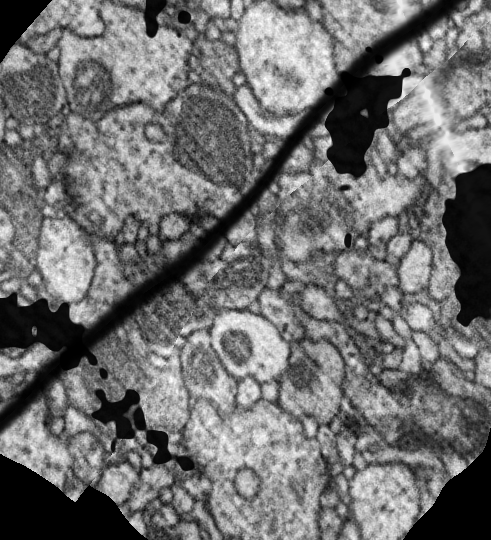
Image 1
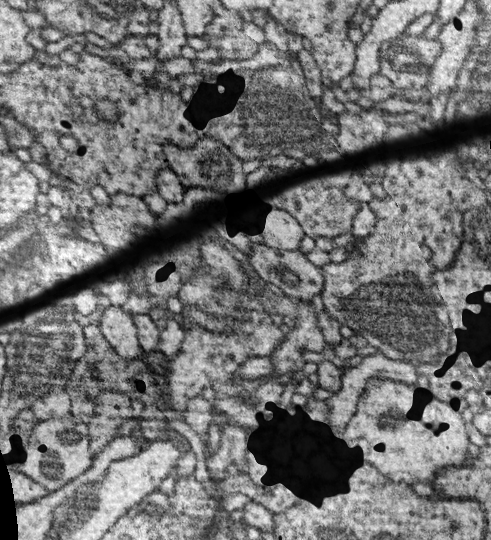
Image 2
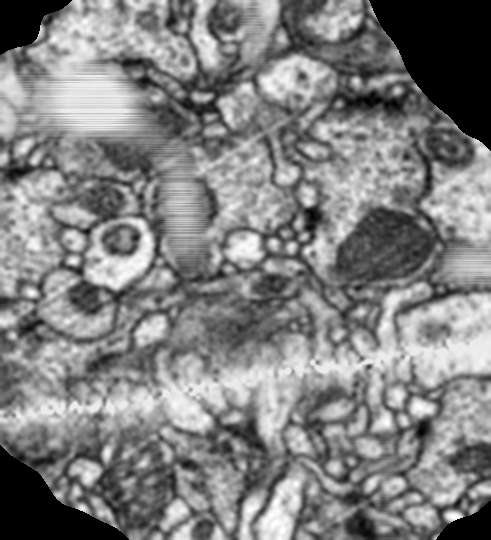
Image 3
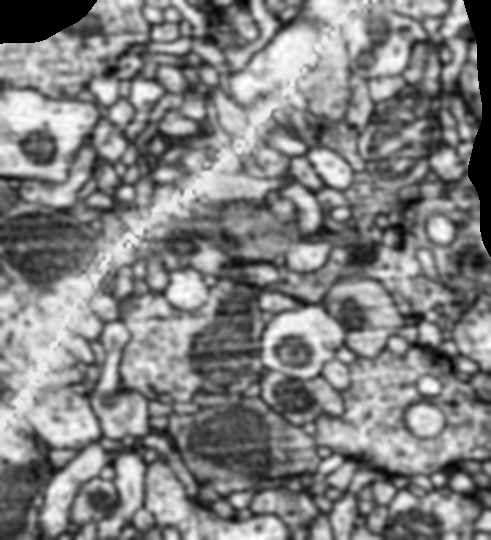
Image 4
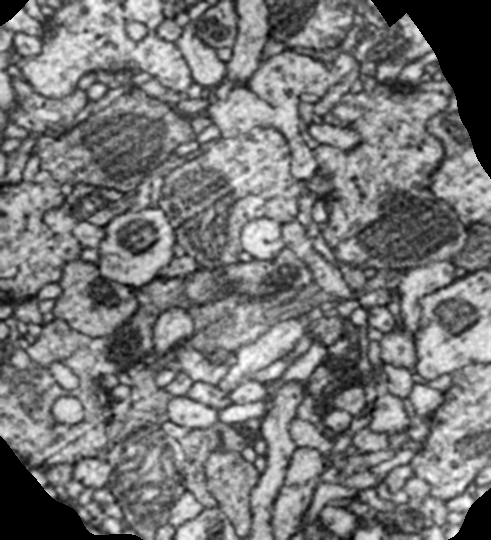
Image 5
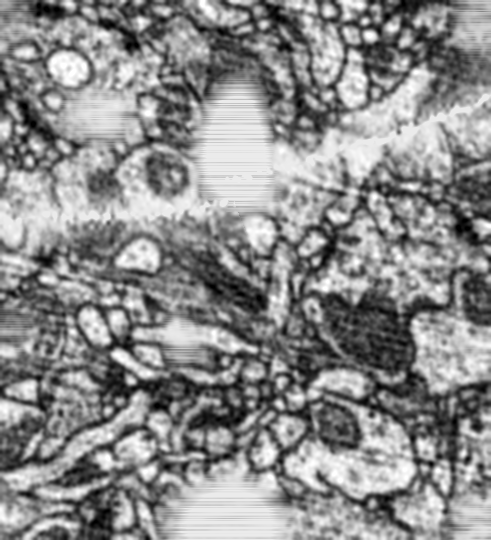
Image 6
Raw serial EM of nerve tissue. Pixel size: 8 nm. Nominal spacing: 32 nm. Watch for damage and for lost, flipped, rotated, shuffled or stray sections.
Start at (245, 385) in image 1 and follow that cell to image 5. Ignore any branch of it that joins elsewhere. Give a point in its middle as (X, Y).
(90, 236)

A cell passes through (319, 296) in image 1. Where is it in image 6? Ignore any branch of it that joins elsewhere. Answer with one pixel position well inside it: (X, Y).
(143, 256)

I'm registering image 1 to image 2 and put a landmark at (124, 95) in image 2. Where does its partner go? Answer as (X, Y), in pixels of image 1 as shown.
(223, 482)

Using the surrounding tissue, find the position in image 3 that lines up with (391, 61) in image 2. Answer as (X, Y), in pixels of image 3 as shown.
(223, 27)

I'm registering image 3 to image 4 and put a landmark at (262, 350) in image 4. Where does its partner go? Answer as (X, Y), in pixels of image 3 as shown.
(148, 227)

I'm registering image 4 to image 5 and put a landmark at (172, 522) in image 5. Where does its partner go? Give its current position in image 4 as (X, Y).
(401, 82)

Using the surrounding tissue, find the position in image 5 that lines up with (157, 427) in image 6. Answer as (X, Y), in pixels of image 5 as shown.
(304, 437)

